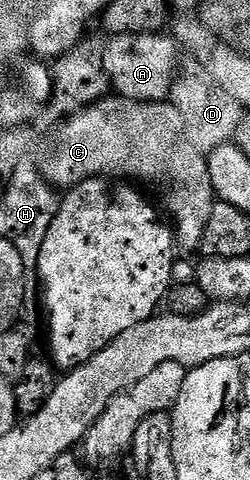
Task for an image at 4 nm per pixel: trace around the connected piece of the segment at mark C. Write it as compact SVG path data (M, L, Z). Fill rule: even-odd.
M110 94L63 120L50 140L50 153L40 160L40 171L48 183L58 190L99 178L155 184L170 211L177 247L201 249L216 203L210 162L207 153L196 150L192 138L188 138L188 126L184 126L184 118L180 118L174 104L166 100L140 102Z

